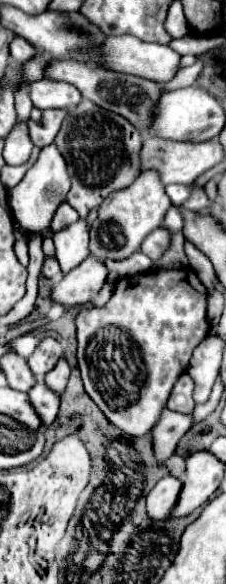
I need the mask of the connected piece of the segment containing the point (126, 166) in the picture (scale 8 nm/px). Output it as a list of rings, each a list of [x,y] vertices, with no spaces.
[[[81,100],[79,106],[67,110],[67,118],[57,132],[55,146],[61,150],[71,178],[67,202],[79,212],[81,218],[87,218],[93,208],[99,208],[105,196],[113,190],[123,190],[139,174],[141,134],[125,122],[123,116],[99,108],[89,100]]]

